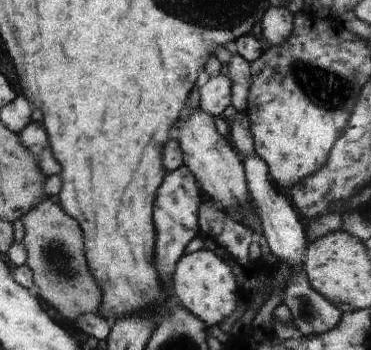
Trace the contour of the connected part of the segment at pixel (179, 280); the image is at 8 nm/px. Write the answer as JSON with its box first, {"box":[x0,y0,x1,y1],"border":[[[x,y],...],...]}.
{"box":[172,249,241,328],"border":[[[207,249],[183,255],[176,264],[172,282],[176,301],[208,328],[220,326],[224,318],[234,314],[241,304],[237,283],[228,264]]]}

